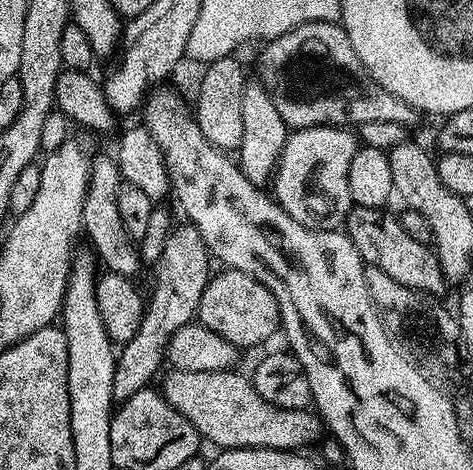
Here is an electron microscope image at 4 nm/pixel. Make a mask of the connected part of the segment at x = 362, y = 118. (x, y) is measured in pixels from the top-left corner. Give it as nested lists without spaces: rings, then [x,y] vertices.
[[[310,22],[276,36],[263,45],[260,52],[260,73],[258,79],[264,89],[274,98],[278,114],[288,123],[289,129],[316,128],[320,124],[333,126],[359,126],[366,122],[398,122],[409,126],[418,119],[416,109],[411,108],[402,98],[394,98],[390,90],[378,86],[372,75],[362,66],[346,30],[336,22]]]

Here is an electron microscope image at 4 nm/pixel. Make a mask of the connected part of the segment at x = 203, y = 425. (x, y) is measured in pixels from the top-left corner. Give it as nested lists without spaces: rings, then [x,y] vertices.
[[[172,370],[164,380],[162,395],[178,414],[182,414],[205,441],[217,444],[217,449],[225,448],[273,448],[283,452],[304,450],[307,444],[315,445],[321,439],[322,421],[315,411],[308,408],[286,410],[282,406],[274,406],[274,402],[266,402],[258,390],[254,390],[251,379],[237,370],[211,372],[210,370]]]

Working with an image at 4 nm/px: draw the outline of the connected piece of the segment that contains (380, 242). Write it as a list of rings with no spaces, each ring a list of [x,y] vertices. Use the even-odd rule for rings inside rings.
[[[353,207],[348,213],[346,231],[350,242],[354,242],[354,250],[358,250],[367,267],[390,274],[394,282],[402,282],[402,286],[411,288],[413,292],[440,294],[446,287],[436,249],[410,238],[410,234],[406,234],[406,230],[400,225],[399,219],[395,215],[391,216],[388,210]]]

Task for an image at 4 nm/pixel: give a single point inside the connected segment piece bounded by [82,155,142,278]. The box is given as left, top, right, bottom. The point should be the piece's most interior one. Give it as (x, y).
(112, 245)

